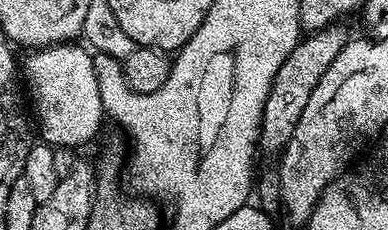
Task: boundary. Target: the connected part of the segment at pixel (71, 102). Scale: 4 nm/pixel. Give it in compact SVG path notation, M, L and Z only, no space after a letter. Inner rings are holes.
M67 41L37 48L36 50L40 50L28 56L24 63L24 77L38 115L41 140L51 147L77 148L78 145L84 144L97 133L102 123L102 117L104 121L104 108L93 56L85 46L80 47L74 44L78 43Z

